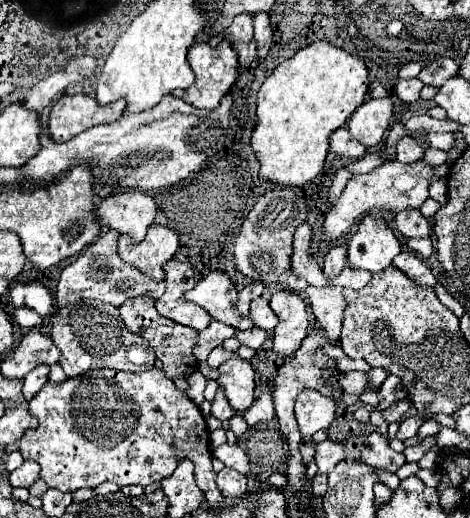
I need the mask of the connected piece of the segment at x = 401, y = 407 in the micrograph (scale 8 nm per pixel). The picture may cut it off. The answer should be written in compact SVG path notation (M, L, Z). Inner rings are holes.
M406 396L404 400L396 402L390 410L384 410L382 416L384 416L384 420L386 420L388 424L390 424L390 422L400 422L400 420L404 418L404 414L410 410L410 406L412 406L412 400Z

